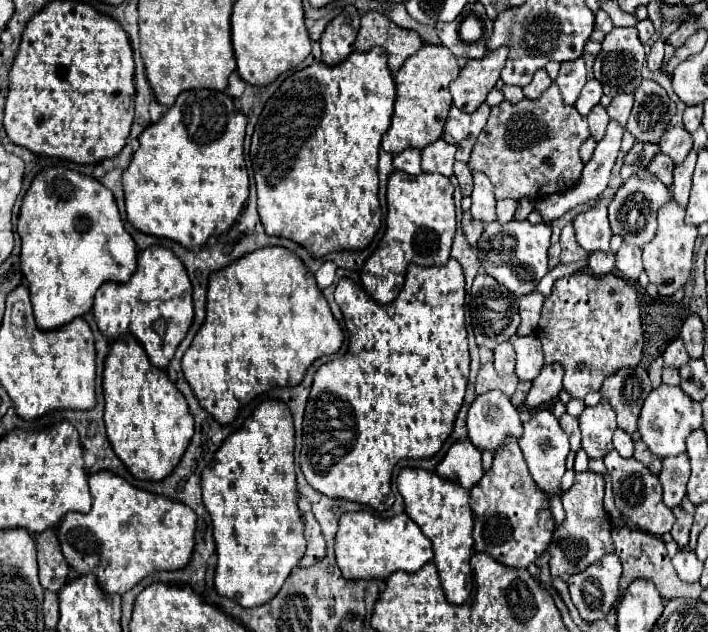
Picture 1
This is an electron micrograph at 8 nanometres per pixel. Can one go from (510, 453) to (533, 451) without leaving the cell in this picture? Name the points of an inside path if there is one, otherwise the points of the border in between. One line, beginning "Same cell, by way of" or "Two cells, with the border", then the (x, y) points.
Two cells, with the border (518, 440), (536, 487), (547, 495), (548, 507), (556, 525)

